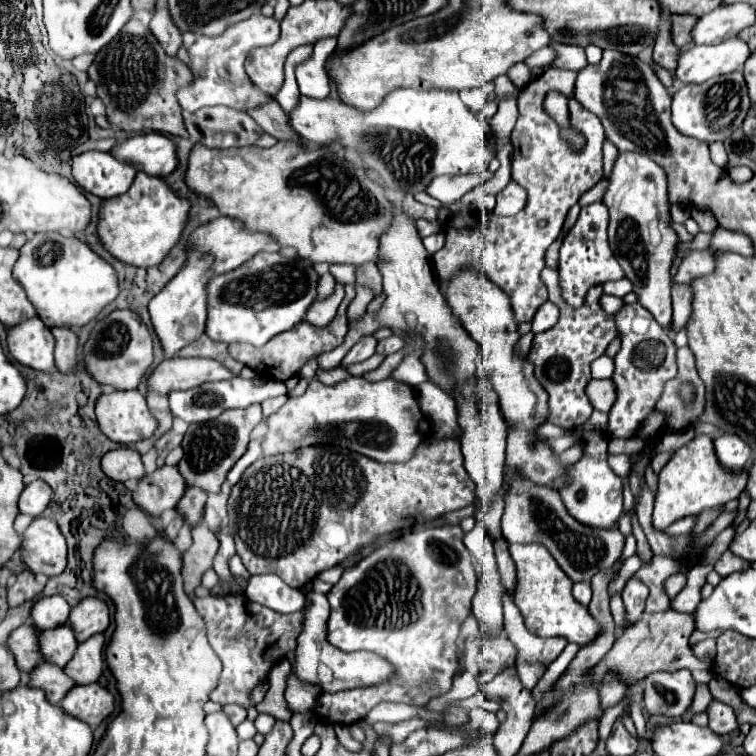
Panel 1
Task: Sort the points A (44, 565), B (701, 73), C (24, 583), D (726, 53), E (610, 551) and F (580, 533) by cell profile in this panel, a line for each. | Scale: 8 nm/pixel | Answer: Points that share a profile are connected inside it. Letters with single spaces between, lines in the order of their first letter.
A
B D
C
E F

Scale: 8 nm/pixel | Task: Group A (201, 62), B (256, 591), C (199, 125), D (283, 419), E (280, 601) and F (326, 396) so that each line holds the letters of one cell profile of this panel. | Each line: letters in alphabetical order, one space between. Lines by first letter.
A
B E
C
D F

